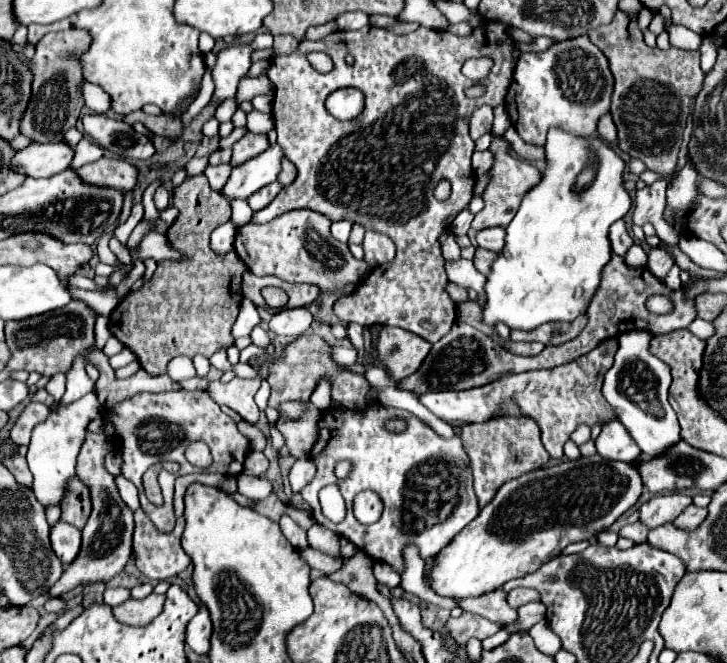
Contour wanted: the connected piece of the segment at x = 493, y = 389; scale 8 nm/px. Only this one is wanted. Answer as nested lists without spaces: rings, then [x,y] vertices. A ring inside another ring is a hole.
[[[607,340],[589,354],[551,370],[509,374],[485,386],[469,388],[463,392],[429,392],[425,396],[419,396],[419,402],[441,420],[465,420],[467,424],[473,424],[491,420],[497,414],[501,400],[515,398],[523,414],[529,418],[533,416],[533,420],[539,424],[547,452],[553,458],[561,458],[563,444],[569,440],[571,432],[579,424],[585,422],[593,426],[595,422],[609,422],[617,418],[615,412],[609,408],[609,404],[605,404],[605,398],[601,394],[603,374],[611,368],[615,352],[617,352],[617,340]]]

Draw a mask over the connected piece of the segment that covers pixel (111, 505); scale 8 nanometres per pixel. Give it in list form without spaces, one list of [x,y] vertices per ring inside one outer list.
[[[87,430],[85,440],[81,444],[81,452],[77,456],[77,470],[81,482],[91,490],[91,502],[93,512],[83,528],[83,542],[77,558],[67,564],[61,578],[53,588],[49,588],[49,596],[63,596],[65,592],[77,588],[79,584],[89,582],[109,582],[113,576],[121,574],[127,560],[133,552],[133,512],[127,508],[127,504],[119,498],[117,486],[113,482],[113,476],[105,470],[105,456],[113,450],[113,440],[105,434],[95,434]]]

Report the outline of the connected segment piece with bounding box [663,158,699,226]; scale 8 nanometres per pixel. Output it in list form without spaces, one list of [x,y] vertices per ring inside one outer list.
[[[687,158],[687,164],[677,172],[677,176],[667,188],[667,206],[663,212],[667,224],[673,226],[675,212],[689,210],[693,206],[697,196],[697,180],[699,180],[699,172],[695,170],[693,162]]]

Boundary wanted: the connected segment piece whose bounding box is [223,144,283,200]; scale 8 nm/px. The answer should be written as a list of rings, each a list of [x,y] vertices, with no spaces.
[[[275,144],[257,158],[233,168],[227,184],[223,186],[223,196],[227,200],[247,200],[251,194],[255,194],[269,182],[275,182],[281,170],[281,158],[283,152]]]

